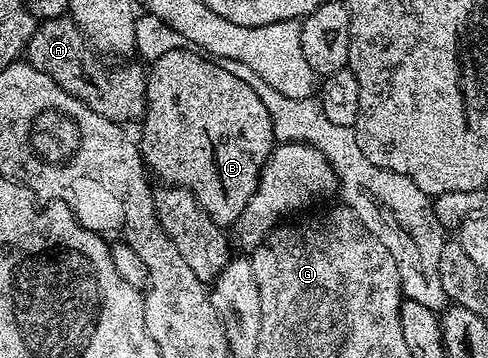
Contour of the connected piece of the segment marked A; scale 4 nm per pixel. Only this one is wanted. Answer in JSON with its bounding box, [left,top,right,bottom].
[25,17,147,125]

